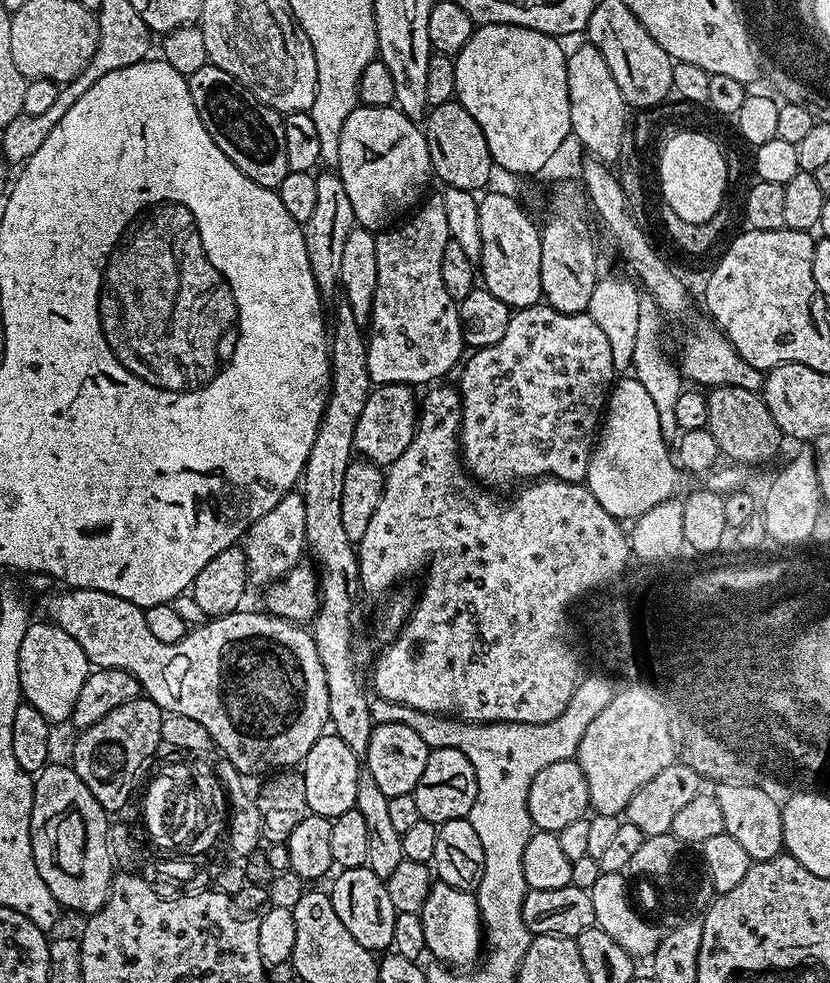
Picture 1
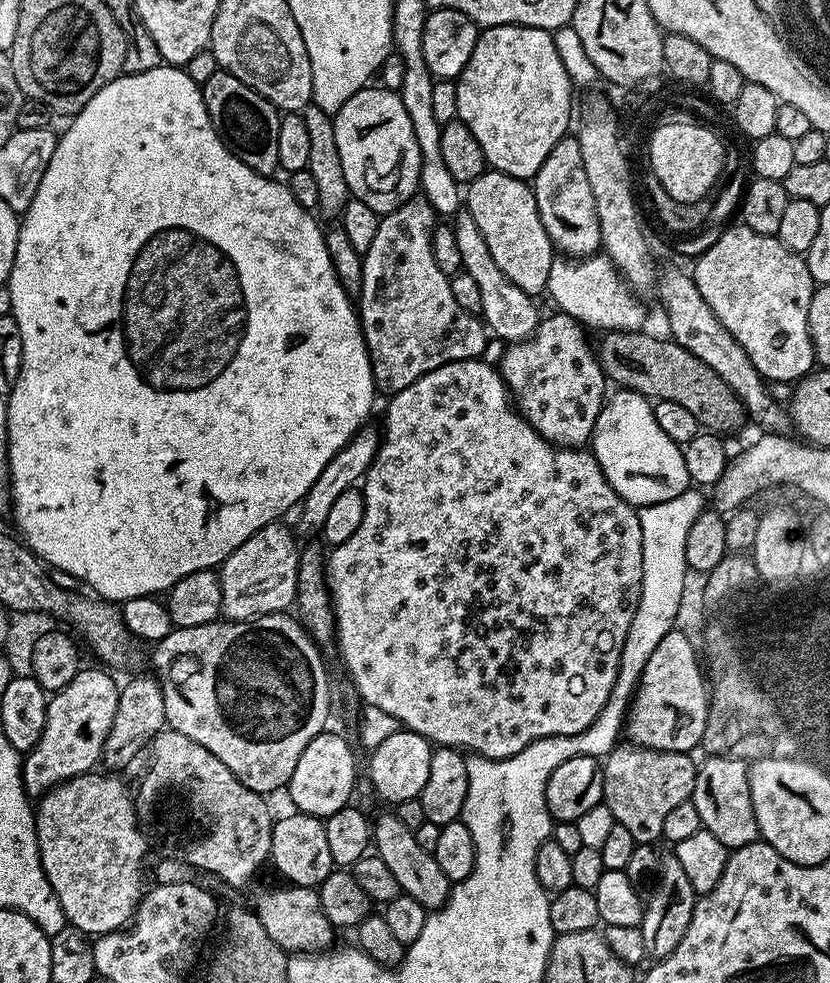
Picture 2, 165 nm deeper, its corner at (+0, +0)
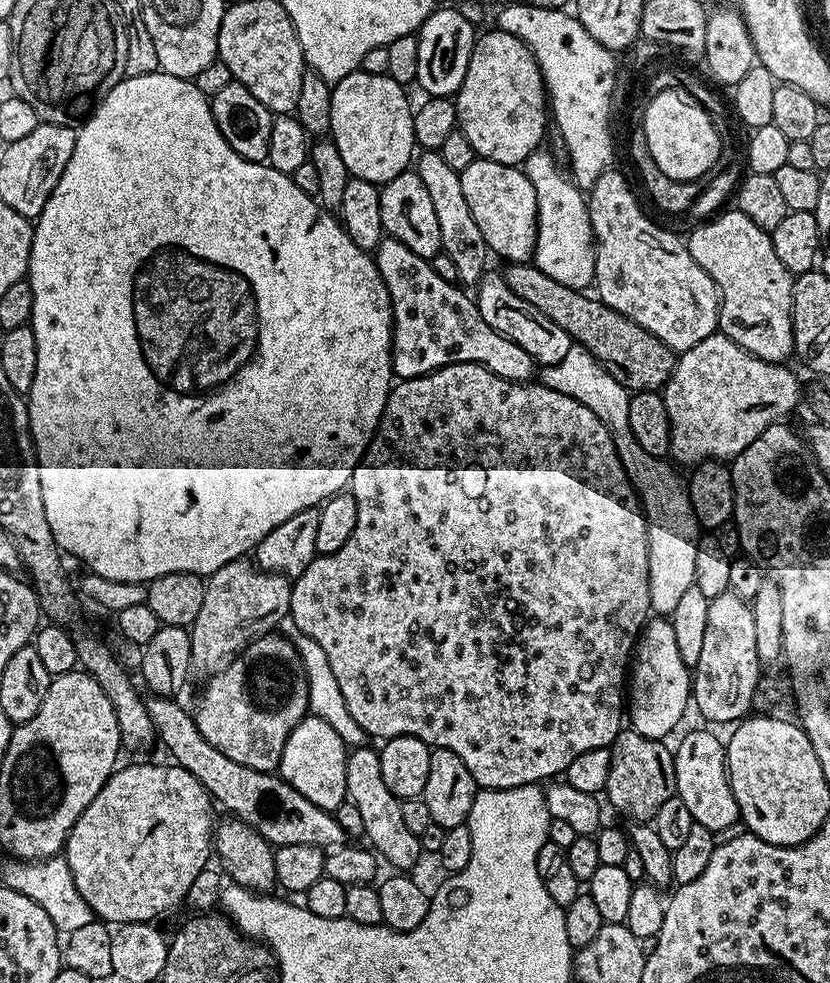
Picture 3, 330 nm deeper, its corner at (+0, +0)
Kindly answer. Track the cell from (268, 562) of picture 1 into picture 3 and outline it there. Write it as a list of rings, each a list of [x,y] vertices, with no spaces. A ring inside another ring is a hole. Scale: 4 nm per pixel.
[[[248,558],[230,562],[207,577],[202,607],[190,629],[193,669],[211,677],[250,641],[271,633],[290,613],[292,585],[289,577],[266,572]]]

